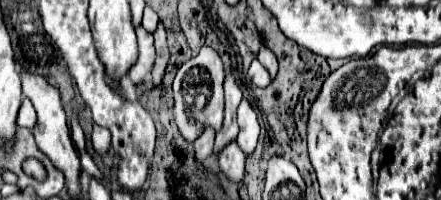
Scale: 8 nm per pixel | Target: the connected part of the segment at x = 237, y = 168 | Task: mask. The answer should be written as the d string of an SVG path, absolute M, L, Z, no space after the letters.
M234 142L228 144L218 156L220 170L234 184L240 184L242 178L244 178L244 160L246 160L244 154L240 154L240 148Z

